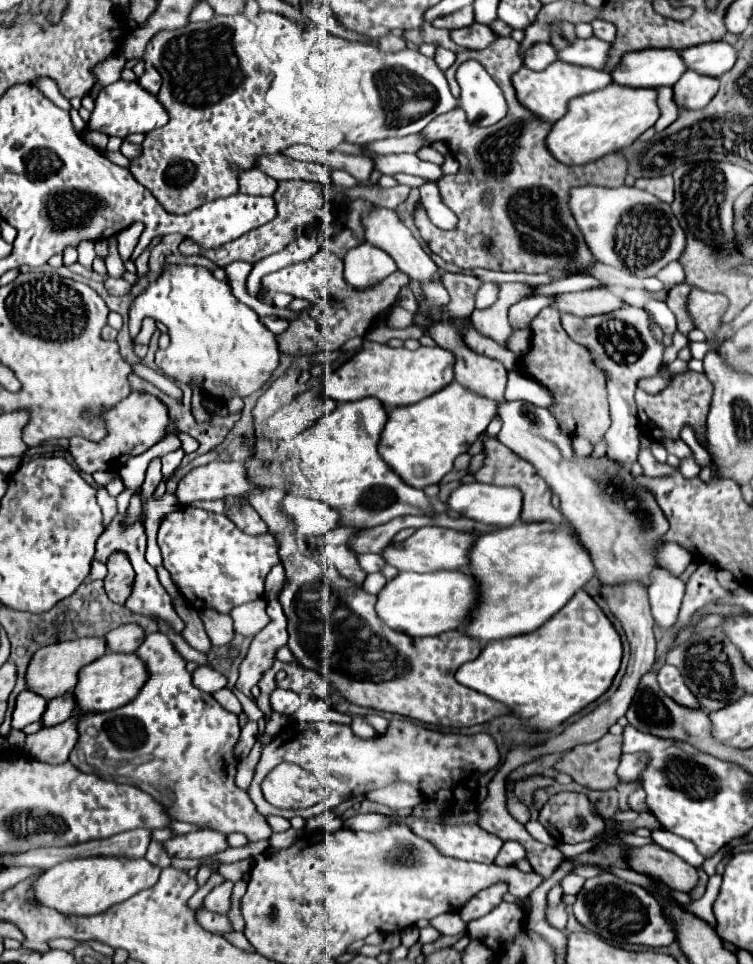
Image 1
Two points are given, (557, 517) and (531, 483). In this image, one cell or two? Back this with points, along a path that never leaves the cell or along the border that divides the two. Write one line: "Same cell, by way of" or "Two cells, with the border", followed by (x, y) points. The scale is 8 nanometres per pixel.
Same cell, by way of (556, 517)

